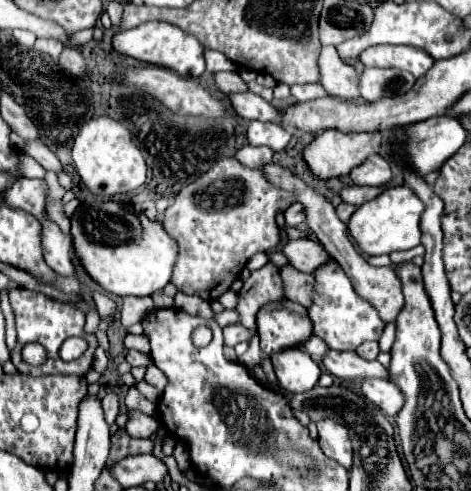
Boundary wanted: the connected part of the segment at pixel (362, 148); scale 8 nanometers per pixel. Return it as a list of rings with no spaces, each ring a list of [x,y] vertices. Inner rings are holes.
[[[337,129],[323,131],[303,149],[303,159],[317,179],[345,177],[351,173],[353,167],[361,165],[365,157],[379,153],[381,143],[383,143],[383,137],[377,131],[375,133],[339,133]]]

